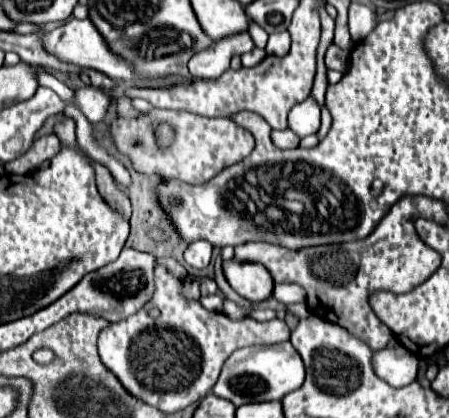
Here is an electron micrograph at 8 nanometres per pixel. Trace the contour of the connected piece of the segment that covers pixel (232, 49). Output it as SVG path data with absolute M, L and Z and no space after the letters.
M247 31L235 33L231 37L223 37L213 45L209 45L207 49L203 49L199 53L199 61L197 57L193 57L195 63L191 63L189 73L199 79L217 79L229 69L229 61L233 55L250 52L253 47L255 47L253 39L249 37Z

